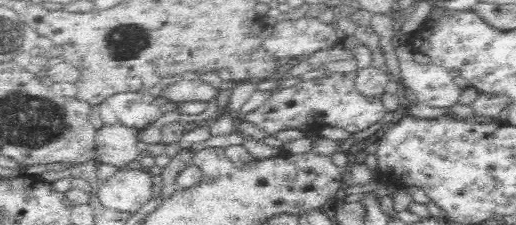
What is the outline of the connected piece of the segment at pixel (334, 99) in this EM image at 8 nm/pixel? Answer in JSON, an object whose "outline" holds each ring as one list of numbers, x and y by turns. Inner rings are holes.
{"outline":[[354,71,328,73,321,78,300,81,294,86,275,90,255,112,247,114,243,120,259,127,271,137,290,129,316,132,323,126,339,127,351,134,365,130,379,122,387,110,381,95,363,94,355,84,356,80,357,72]]}

